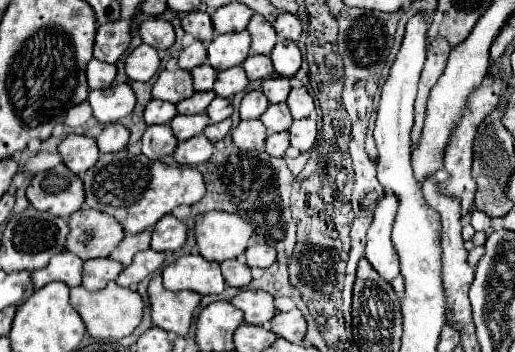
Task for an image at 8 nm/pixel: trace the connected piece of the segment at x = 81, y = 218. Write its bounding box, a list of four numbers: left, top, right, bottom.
[66,206,124,260]

